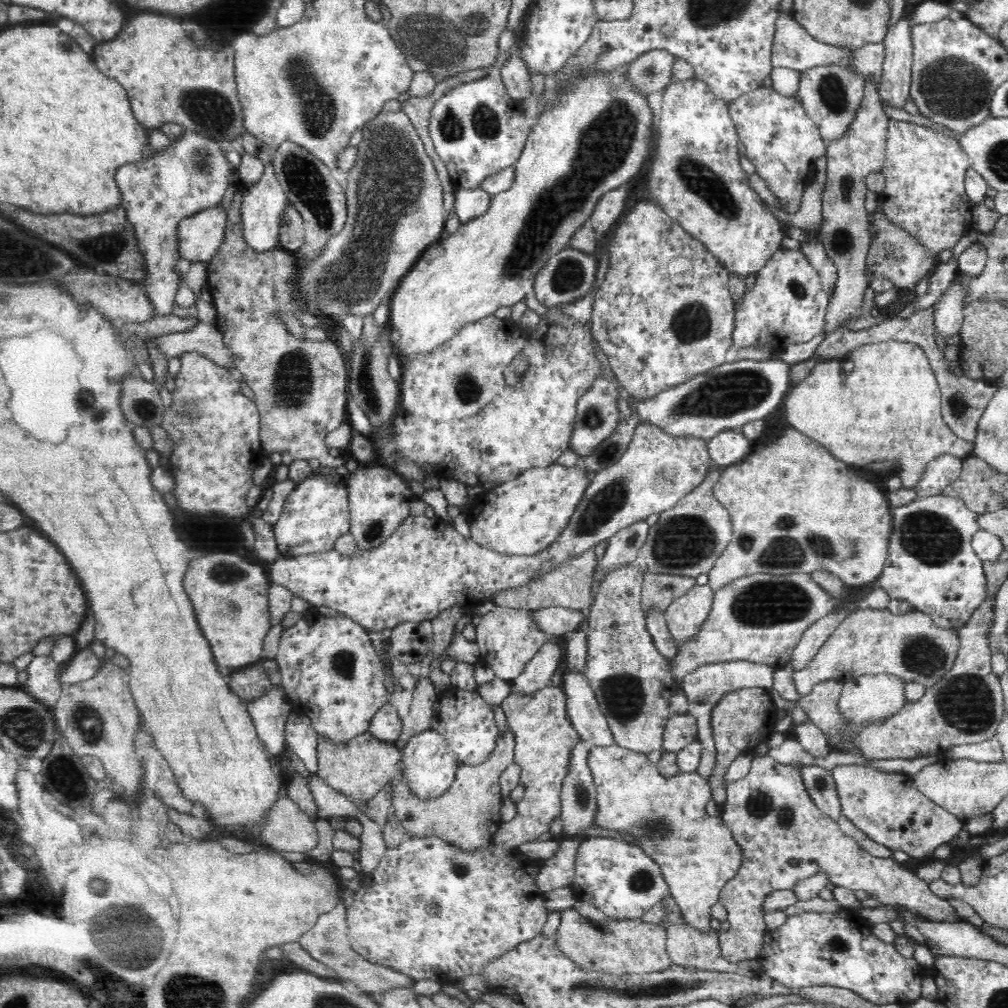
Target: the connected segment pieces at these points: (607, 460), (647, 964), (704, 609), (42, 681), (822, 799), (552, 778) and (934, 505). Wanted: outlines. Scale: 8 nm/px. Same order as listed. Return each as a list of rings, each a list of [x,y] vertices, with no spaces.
[[[632,408],[629,418],[618,421],[618,428],[614,430],[614,434],[610,438],[606,438],[592,454],[581,459],[581,467],[586,472],[597,473],[616,464],[632,441],[639,425],[638,413]]]
[[[570,908],[561,911],[557,946],[569,955],[585,971],[601,971],[607,974],[648,974],[663,972],[674,964],[665,949],[665,926],[644,923],[642,918],[630,921],[594,922]]]
[[[709,584],[696,585],[664,610],[668,630],[676,645],[680,646],[698,634],[699,626],[710,614],[714,594]]]
[[[50,655],[34,656],[25,669],[28,678],[21,687],[43,705],[52,708],[59,699],[64,686],[59,681],[63,664]]]
[[[812,764],[801,768],[801,777],[813,803],[837,821],[842,815],[841,802],[831,771]]]
[[[546,685],[530,695],[512,693],[503,700],[501,708],[509,730],[514,733],[513,761],[522,767],[519,783],[524,785],[524,796],[516,804],[516,816],[500,824],[492,842],[517,848],[549,832],[552,820],[560,816],[562,781],[568,774],[572,749],[580,738],[570,722],[568,698],[561,686]]]
[[[942,494],[916,499],[906,506],[893,508],[893,533],[890,534],[889,550],[882,575],[876,584],[882,587],[891,599],[904,600],[912,604],[914,610],[932,617],[938,628],[960,632],[986,599],[986,576],[983,561],[973,549],[973,536],[978,531],[978,513],[972,512],[962,503],[962,499]]]

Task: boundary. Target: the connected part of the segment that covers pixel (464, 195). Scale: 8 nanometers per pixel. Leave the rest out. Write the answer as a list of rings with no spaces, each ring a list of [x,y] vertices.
[[[458,187],[454,191],[454,207],[462,223],[482,217],[490,208],[492,195],[484,189]]]

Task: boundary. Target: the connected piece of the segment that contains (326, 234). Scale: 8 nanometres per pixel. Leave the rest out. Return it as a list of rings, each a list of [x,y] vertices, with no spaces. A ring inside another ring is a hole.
[[[282,142],[272,154],[274,172],[276,173],[283,193],[287,196],[290,205],[302,215],[305,231],[305,242],[310,244],[316,255],[321,253],[322,247],[328,242],[328,239],[338,231],[342,231],[347,222],[347,200],[345,189],[332,177],[331,169],[322,161],[319,161],[314,155],[307,152],[306,149],[295,145],[293,142]]]

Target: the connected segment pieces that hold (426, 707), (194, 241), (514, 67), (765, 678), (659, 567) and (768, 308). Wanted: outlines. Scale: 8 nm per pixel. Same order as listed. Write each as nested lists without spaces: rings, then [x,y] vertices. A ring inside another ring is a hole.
[[[424,673],[413,690],[410,712],[406,718],[402,719],[401,735],[394,742],[400,750],[404,750],[404,746],[408,744],[412,736],[422,734],[424,730],[431,728],[431,714],[437,699],[434,685],[428,679],[428,673]]]
[[[220,205],[181,220],[176,255],[188,262],[209,262],[225,237],[227,211]]]
[[[519,48],[509,56],[503,67],[497,73],[500,74],[500,79],[512,99],[522,102],[531,95],[531,76],[528,69],[526,69],[524,59],[520,57]]]
[[[748,661],[705,664],[699,666],[696,670],[693,670],[692,673],[686,674],[685,678],[682,678],[680,687],[689,700],[687,713],[696,718],[698,738],[703,746],[700,764],[696,770],[699,775],[708,780],[711,771],[714,770],[717,750],[716,745],[714,744],[713,726],[710,725],[710,722],[712,721],[713,711],[716,709],[718,702],[721,702],[726,694],[733,693],[734,690],[753,688],[769,690],[773,688],[775,679],[776,670],[771,666]]]
[[[714,466],[690,495],[683,497],[677,506],[659,513],[658,521],[650,527],[649,537],[635,558],[640,571],[690,578],[710,573],[733,533],[730,513],[714,497],[714,485],[719,476]]]
[[[782,248],[756,274],[754,287],[744,292],[742,304],[735,306],[733,345],[739,349],[768,343],[772,354],[780,354],[790,344],[808,342],[823,332],[830,298],[804,253]]]

